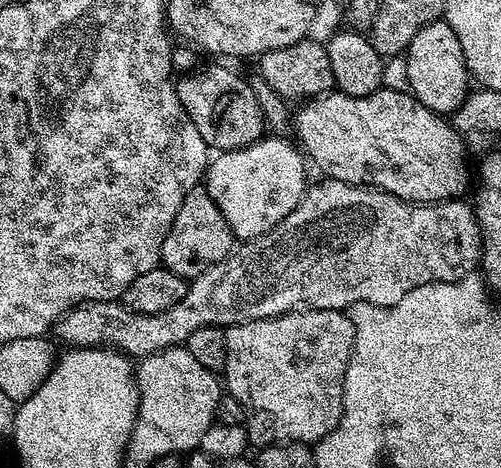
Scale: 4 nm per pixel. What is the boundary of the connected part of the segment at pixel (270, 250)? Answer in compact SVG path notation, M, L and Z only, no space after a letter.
M327 178L322 180L316 186L308 185L303 193L303 197L296 204L291 212L281 220L271 230L260 235L254 240L247 240L242 243L234 252L227 255L224 262L213 264L205 272L201 272L197 277L190 279L185 300L181 304L173 304L169 312L160 314L138 314L133 312L129 307L114 302L81 302L77 306L72 306L66 310L62 316L57 319L53 327L54 341L56 343L64 342L67 348L114 348L132 359L142 360L148 358L151 354L156 354L162 350L168 350L171 346L183 346L189 336L197 328L206 326L217 326L226 328L236 326L242 322L252 322L262 318L275 318L278 314L286 314L289 310L296 308L310 308L312 310L341 310L346 311L348 308L358 304L358 302L368 302L374 306L392 306L397 304L397 300L404 298L413 288L424 286L430 282L456 282L458 278L465 277L466 274L472 273L481 262L481 239L479 237L479 222L475 218L474 209L467 206L463 200L448 200L445 202L432 202L430 204L420 204L417 202L402 202L397 196L387 194L384 190L377 190L373 186L354 186L343 180L333 180Z

